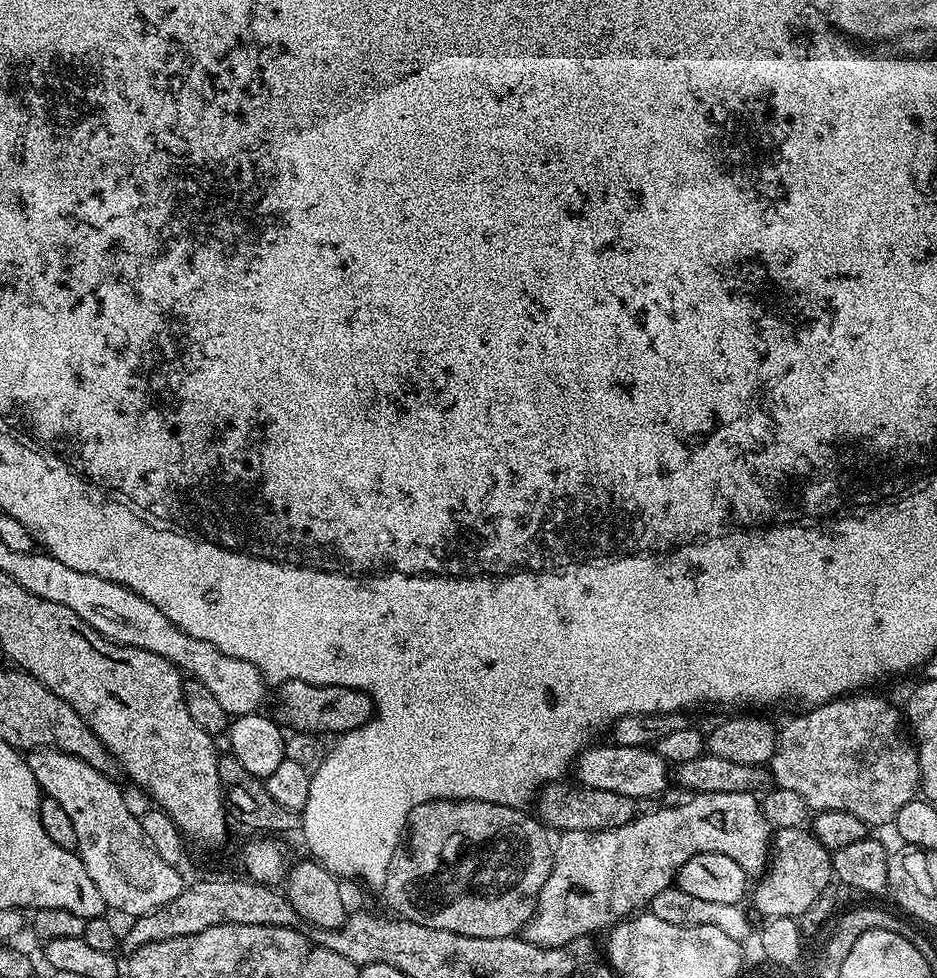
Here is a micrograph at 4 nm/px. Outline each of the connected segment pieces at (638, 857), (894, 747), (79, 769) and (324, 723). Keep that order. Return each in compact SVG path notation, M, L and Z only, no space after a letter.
M719 792L718 794L689 795L688 800L673 808L656 808L653 812L637 815L626 826L605 832L566 832L555 841L550 878L536 899L536 913L522 929L524 939L534 946L553 948L566 946L574 938L603 933L629 916L637 915L651 905L654 894L673 887L678 870L699 852L726 854L750 878L759 878L768 870L774 828L761 808L761 801L751 792Z
M845 694L834 700L827 700L825 704L818 704L804 710L801 716L796 716L793 720L784 720L782 727L786 730L786 780L775 780L775 787L794 790L800 794L809 809L816 812L829 812L830 810L842 810L846 814L854 814L854 818L862 818L862 822L869 826L875 824L891 825L896 819L898 810L906 806L906 802L917 799L920 792L920 759L916 753L916 745L909 729L906 727L905 717L888 700L883 700L880 696L860 696L864 694Z
M37 748L27 753L26 759L41 793L54 798L54 802L59 802L62 810L66 810L66 815L70 817L74 834L78 834L76 852L86 866L86 874L90 874L94 886L98 886L98 894L102 894L105 905L111 911L113 908L116 912L125 912L128 918L135 918L158 910L178 898L178 894L184 889L185 880L178 874L178 870L174 870L174 866L162 862L162 858L158 858L158 854L149 846L148 839L142 834L139 815L128 809L119 786L108 780L112 778L94 770L94 766L90 766L82 758L60 752L57 748Z
M287 680L279 685L276 696L276 712L281 725L299 732L323 734L322 732L336 732L343 734L366 726L374 718L372 700L366 693L353 688L330 686L322 688L318 684L302 682L301 680Z

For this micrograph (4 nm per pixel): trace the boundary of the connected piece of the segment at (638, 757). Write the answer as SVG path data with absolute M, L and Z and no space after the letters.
M611 742L598 744L585 748L574 761L575 779L583 787L614 790L614 794L626 794L631 800L643 802L658 795L667 786L668 780L670 784L669 765L657 754L655 747L622 746Z

